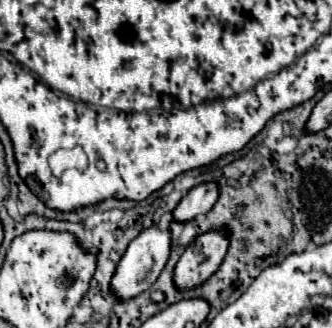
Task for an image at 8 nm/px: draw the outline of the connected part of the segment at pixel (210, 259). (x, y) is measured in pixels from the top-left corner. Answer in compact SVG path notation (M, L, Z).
M223 228L199 234L183 252L175 268L177 288L195 288L203 284L223 262L229 238Z

